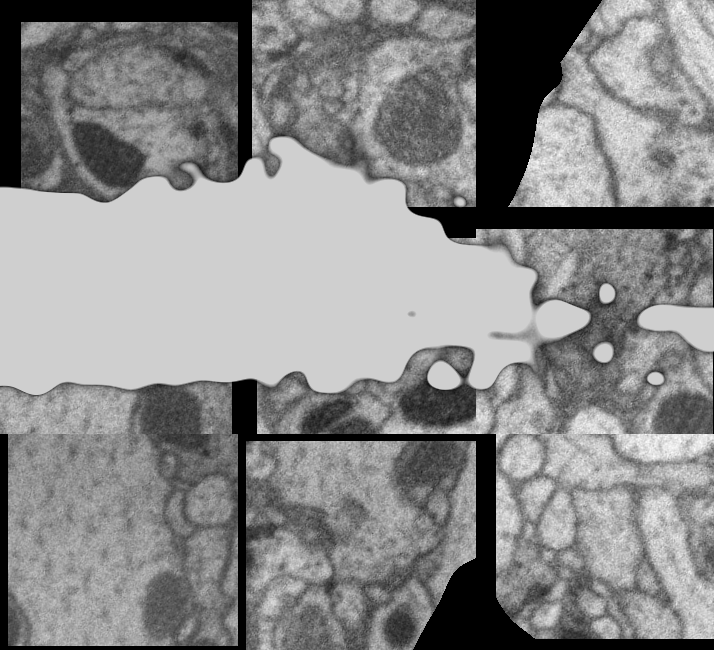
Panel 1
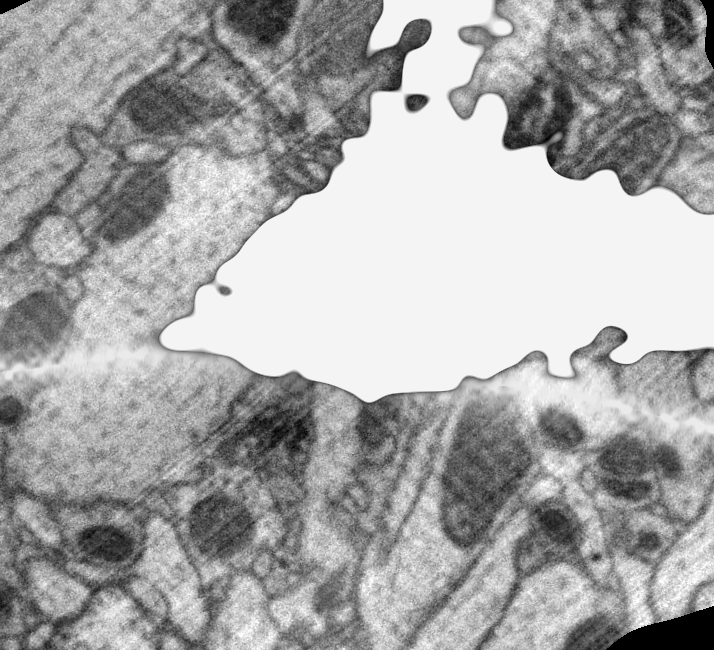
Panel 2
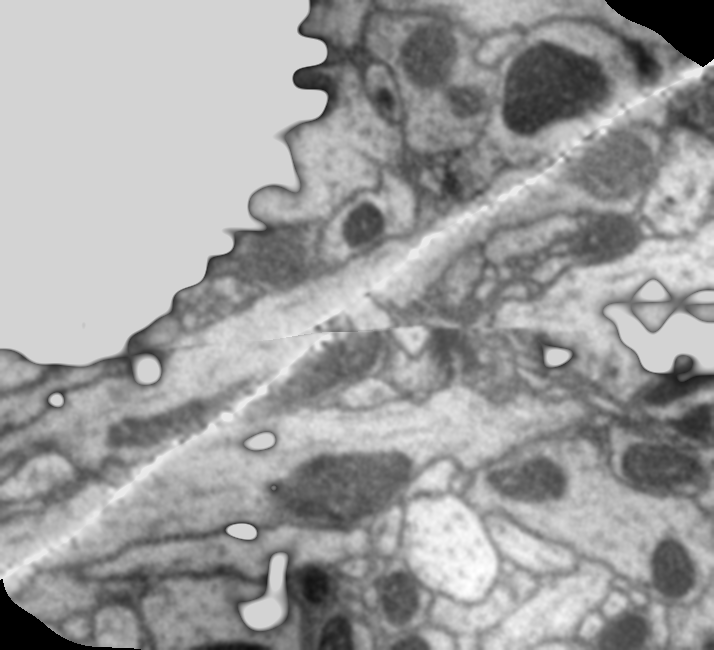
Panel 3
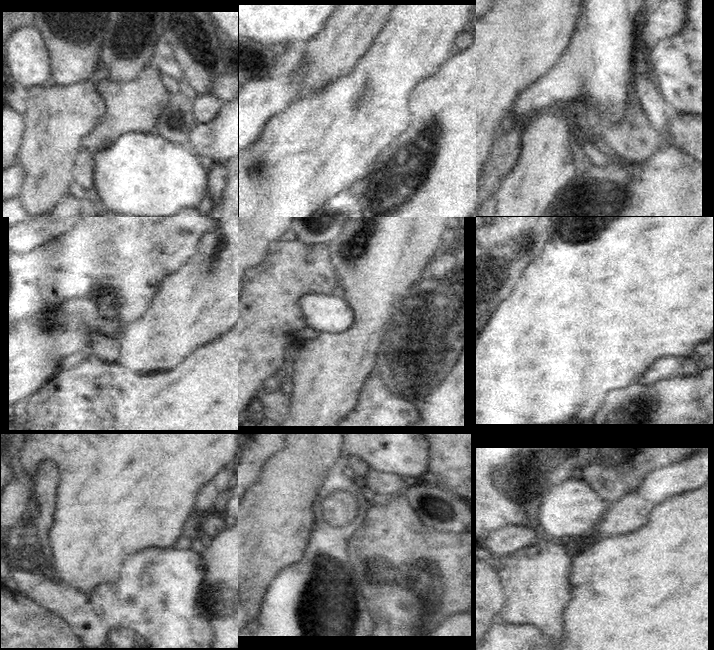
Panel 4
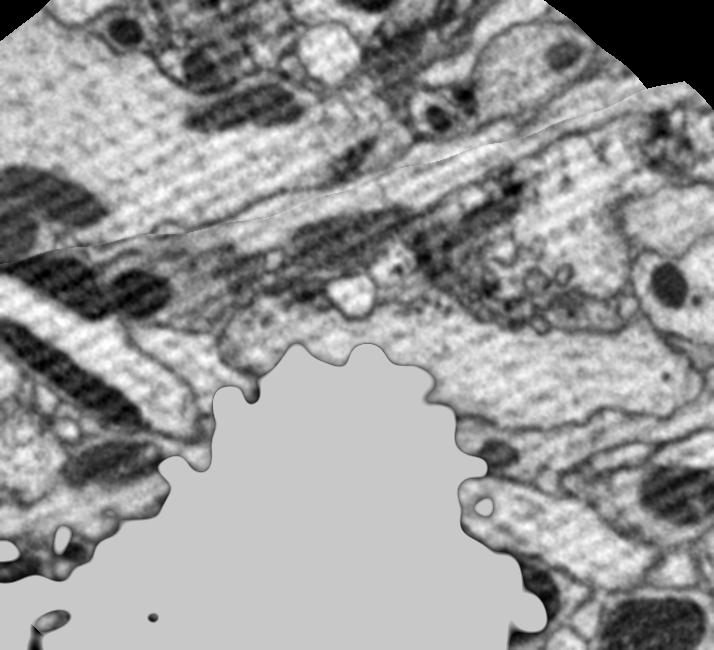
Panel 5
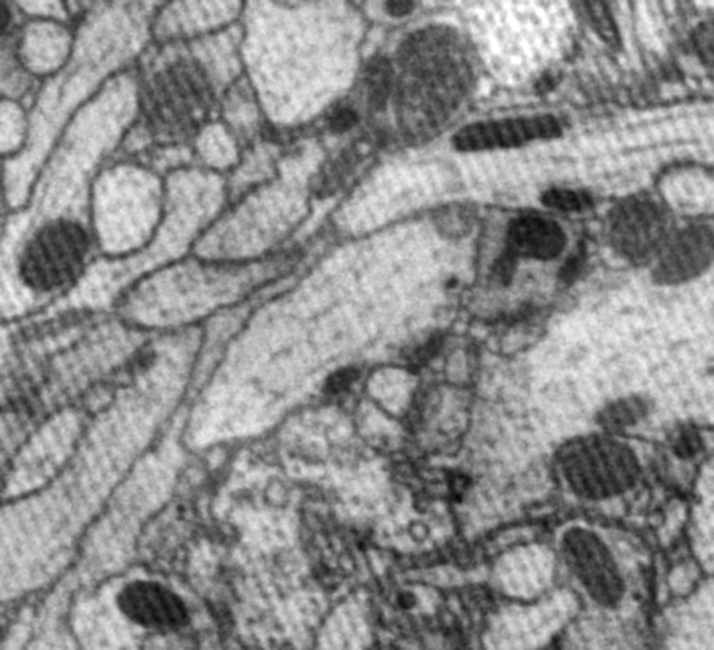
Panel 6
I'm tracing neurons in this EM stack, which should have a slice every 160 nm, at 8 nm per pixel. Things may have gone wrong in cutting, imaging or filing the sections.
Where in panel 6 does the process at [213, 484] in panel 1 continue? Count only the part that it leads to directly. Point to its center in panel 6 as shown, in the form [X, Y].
[524, 571]

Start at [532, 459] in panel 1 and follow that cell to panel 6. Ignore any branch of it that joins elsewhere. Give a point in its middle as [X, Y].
[45, 44]

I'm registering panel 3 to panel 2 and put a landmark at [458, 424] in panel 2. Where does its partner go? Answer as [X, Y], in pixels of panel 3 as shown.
[345, 447]

